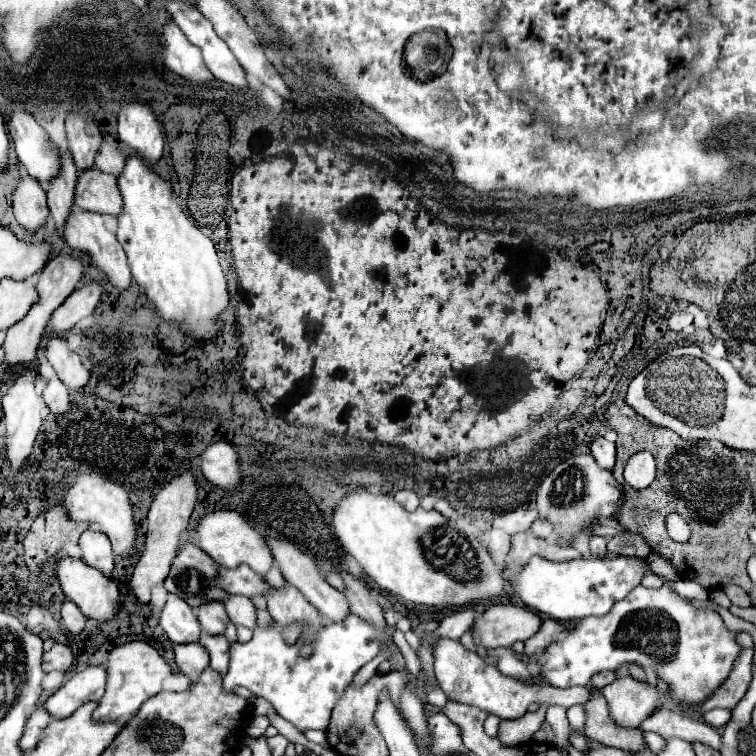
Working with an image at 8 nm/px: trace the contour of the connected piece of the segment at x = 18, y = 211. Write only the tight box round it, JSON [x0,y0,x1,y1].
[13,166,49,232]

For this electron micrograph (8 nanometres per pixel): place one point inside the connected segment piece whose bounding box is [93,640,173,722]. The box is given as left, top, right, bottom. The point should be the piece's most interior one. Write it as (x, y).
(136, 670)

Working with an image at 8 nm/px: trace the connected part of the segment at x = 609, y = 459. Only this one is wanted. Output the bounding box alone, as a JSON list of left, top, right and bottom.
[591,438,615,470]

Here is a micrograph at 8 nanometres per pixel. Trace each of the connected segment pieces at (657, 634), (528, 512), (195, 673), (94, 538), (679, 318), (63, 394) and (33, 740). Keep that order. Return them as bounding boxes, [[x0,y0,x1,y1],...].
[[541,586,741,706],[493,508,537,534],[173,642,209,682],[79,530,115,576],[669,312,693,332],[43,376,69,416],[19,708,55,750]]

